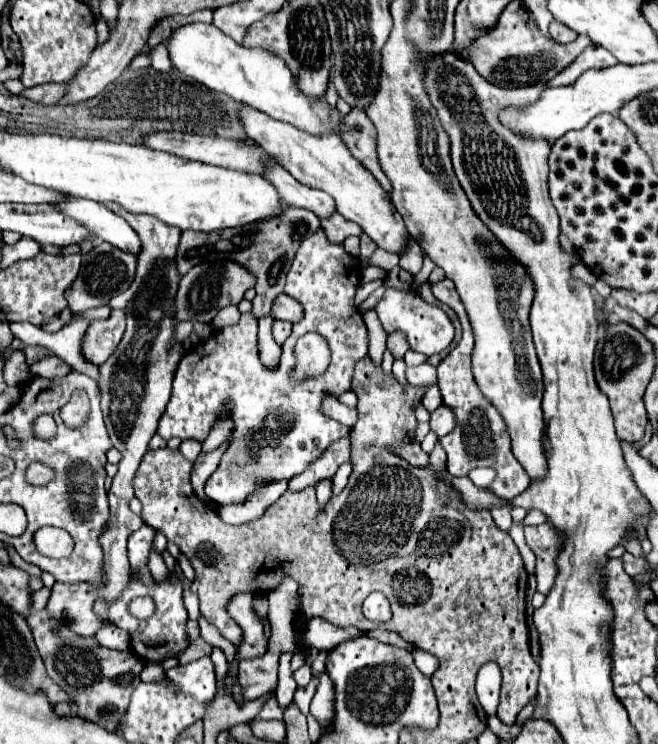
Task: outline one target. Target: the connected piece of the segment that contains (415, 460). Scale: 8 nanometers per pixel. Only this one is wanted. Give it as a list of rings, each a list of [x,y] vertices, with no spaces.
[[[411,441],[403,447],[393,449],[397,455],[401,455],[403,459],[407,459],[413,467],[429,467],[429,455],[421,449],[421,445],[417,441]]]

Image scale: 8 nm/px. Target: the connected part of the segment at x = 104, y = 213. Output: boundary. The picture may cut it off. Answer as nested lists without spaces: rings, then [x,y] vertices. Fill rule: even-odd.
[[[69,197],[65,199],[65,203],[55,203],[53,207],[57,207],[57,211],[61,211],[63,215],[69,215],[71,219],[77,219],[77,223],[91,231],[99,243],[107,241],[113,247],[119,247],[127,253],[133,255],[139,253],[141,241],[137,233],[129,227],[129,223],[121,215],[107,211],[103,203]]]

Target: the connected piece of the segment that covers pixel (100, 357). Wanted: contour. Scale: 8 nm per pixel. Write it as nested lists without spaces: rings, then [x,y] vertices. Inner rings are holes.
[[[115,311],[109,315],[105,321],[93,321],[85,333],[85,343],[83,343],[83,355],[91,363],[105,363],[109,355],[117,349],[117,343],[121,341],[125,331],[125,313]]]

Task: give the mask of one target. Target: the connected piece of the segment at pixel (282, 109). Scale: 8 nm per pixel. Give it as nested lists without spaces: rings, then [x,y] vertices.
[[[189,23],[189,25],[175,27],[171,31],[169,41],[165,41],[165,45],[169,51],[169,59],[173,63],[173,69],[181,71],[191,79],[197,79],[205,87],[225,93],[239,103],[251,105],[271,115],[273,119],[287,121],[307,133],[313,133],[313,135],[323,135],[329,131],[339,133],[339,123],[341,123],[339,111],[331,109],[325,103],[325,99],[319,99],[319,101],[307,99],[299,91],[289,67],[283,63],[283,59],[275,57],[273,53],[263,51],[259,47],[247,49],[235,43],[233,39],[229,39],[215,25],[205,25],[205,23]]]

